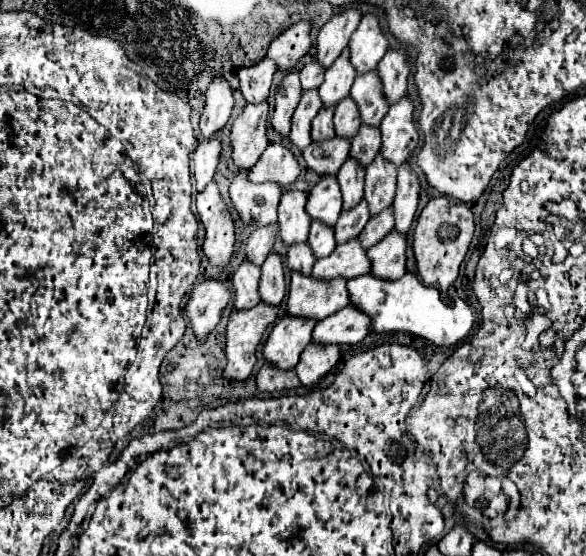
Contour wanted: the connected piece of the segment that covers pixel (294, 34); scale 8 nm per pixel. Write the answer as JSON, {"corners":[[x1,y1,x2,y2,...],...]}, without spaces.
{"corners":[[298,20,292,26,288,26,282,34,278,34,268,50,268,58,274,58,278,62,280,70,290,70,296,66,296,62,310,50,312,22,310,20]]}

